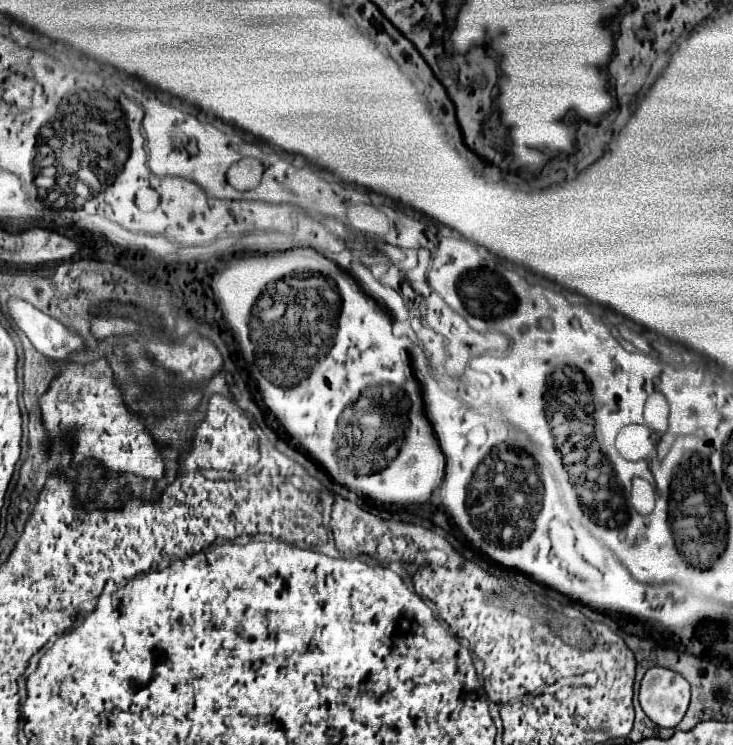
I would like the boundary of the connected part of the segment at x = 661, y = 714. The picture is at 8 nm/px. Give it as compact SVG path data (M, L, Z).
M652 667L646 671L640 685L640 705L652 723L658 727L676 727L690 703L690 685L676 671Z

